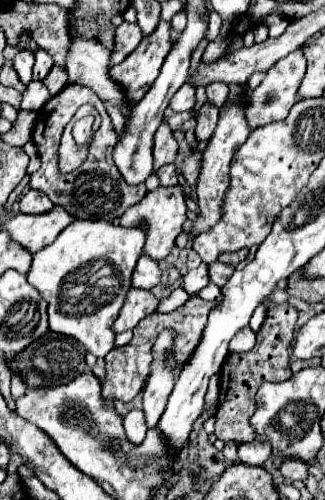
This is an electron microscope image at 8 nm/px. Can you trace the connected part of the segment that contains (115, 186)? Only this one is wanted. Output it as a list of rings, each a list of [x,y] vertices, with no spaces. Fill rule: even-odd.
[[[76,83],[66,85],[58,93],[58,101],[48,101],[42,107],[40,115],[42,117],[36,119],[32,139],[38,147],[42,167],[30,177],[30,189],[46,193],[54,205],[64,207],[76,219],[90,219],[90,221],[100,221],[100,219],[102,221],[112,221],[116,217],[122,217],[122,213],[128,207],[136,205],[146,195],[146,187],[128,187],[124,183],[124,177],[120,177],[120,171],[116,169],[116,165],[112,161],[112,151],[114,151],[114,145],[116,145],[119,136],[112,127],[110,115],[106,113],[102,100],[94,91],[88,91],[88,87],[76,85]],[[84,103],[91,103],[98,109],[98,113],[102,117],[102,127],[94,135],[94,147],[90,147],[90,153],[88,153],[88,159],[84,161],[84,165],[80,169],[64,175],[58,169],[58,143],[60,143],[60,135],[62,135],[62,129],[64,129],[64,125],[58,121],[58,115],[72,117],[78,111],[78,107],[84,105]]]

